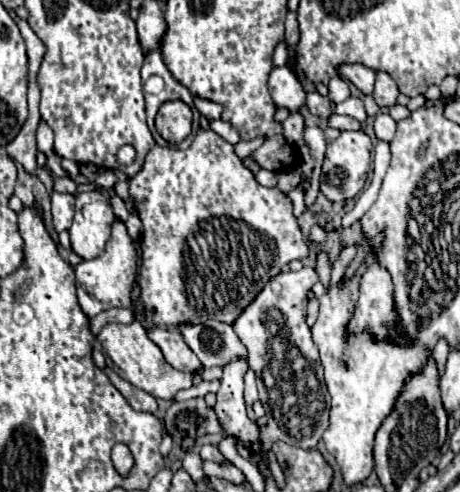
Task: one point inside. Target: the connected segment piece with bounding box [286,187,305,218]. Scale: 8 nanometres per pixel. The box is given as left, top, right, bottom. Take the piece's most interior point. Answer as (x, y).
(297, 195)

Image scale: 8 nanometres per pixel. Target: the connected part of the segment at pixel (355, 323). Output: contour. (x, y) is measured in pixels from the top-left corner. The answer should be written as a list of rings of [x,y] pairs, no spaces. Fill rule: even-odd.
[[[374,263],[360,281],[360,297],[354,309],[348,331],[368,329],[372,335],[386,341],[400,341],[396,329],[396,309],[392,301],[394,285],[384,267]]]

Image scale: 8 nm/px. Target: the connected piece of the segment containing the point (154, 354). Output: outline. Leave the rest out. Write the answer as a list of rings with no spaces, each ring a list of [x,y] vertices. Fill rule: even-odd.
[[[136,319],[130,325],[108,323],[98,333],[96,341],[100,341],[102,351],[112,359],[114,371],[122,379],[130,381],[138,389],[144,389],[146,393],[154,395],[156,399],[174,399],[174,395],[180,389],[190,389],[192,387],[192,375],[182,373],[182,371],[176,371],[172,365],[168,365],[168,361],[164,359],[160,347],[150,341],[150,337],[146,335],[146,329]]]

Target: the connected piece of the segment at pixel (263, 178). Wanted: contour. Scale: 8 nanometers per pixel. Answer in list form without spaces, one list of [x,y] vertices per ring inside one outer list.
[[[260,169],[260,171],[256,173],[256,179],[258,179],[258,183],[264,185],[264,187],[274,187],[274,185],[278,183],[278,173],[276,173],[276,171]]]

